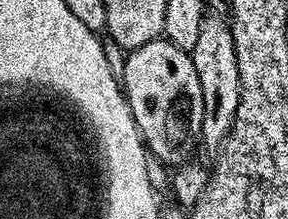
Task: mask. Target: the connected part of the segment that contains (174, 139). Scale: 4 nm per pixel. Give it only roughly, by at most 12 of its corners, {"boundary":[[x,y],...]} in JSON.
{"boundary":[[165,37],[125,56],[120,87],[170,169],[199,142],[200,77]]}

